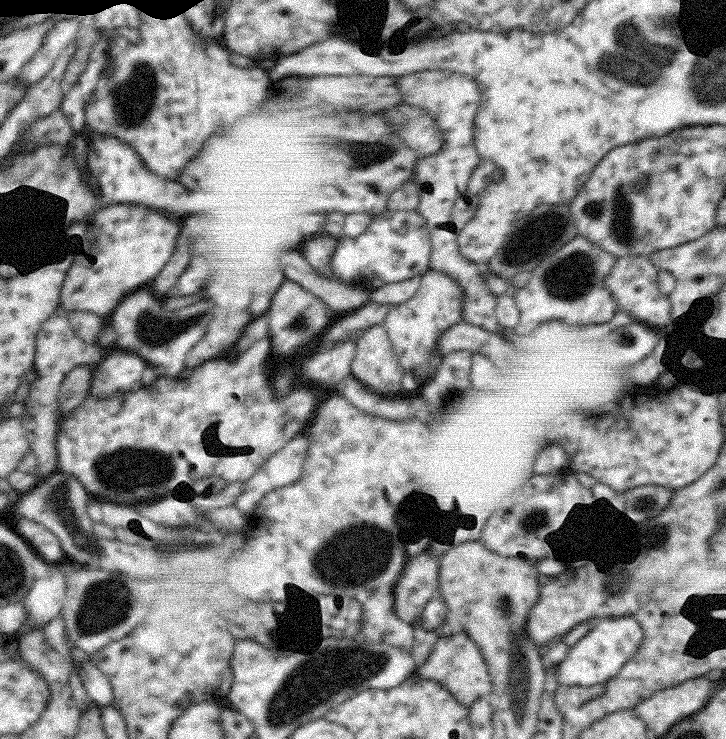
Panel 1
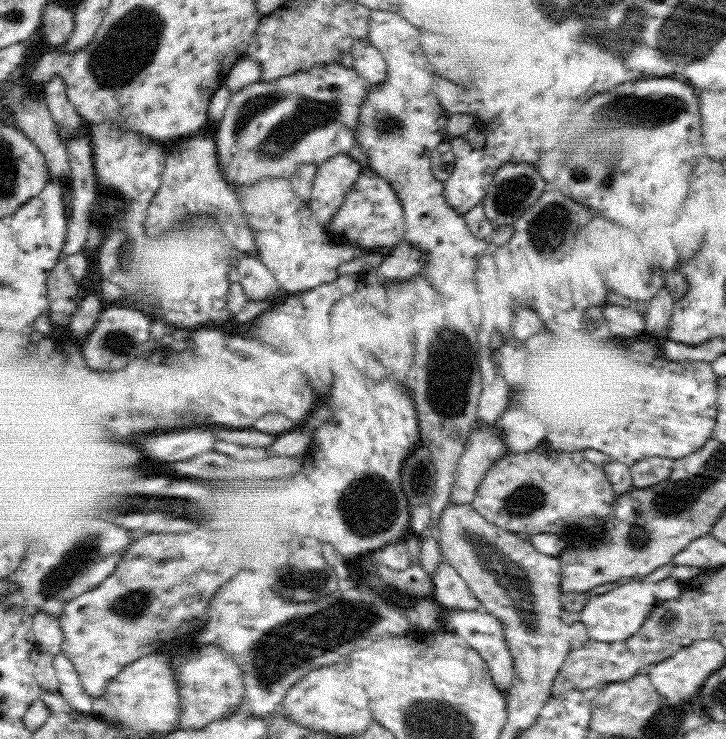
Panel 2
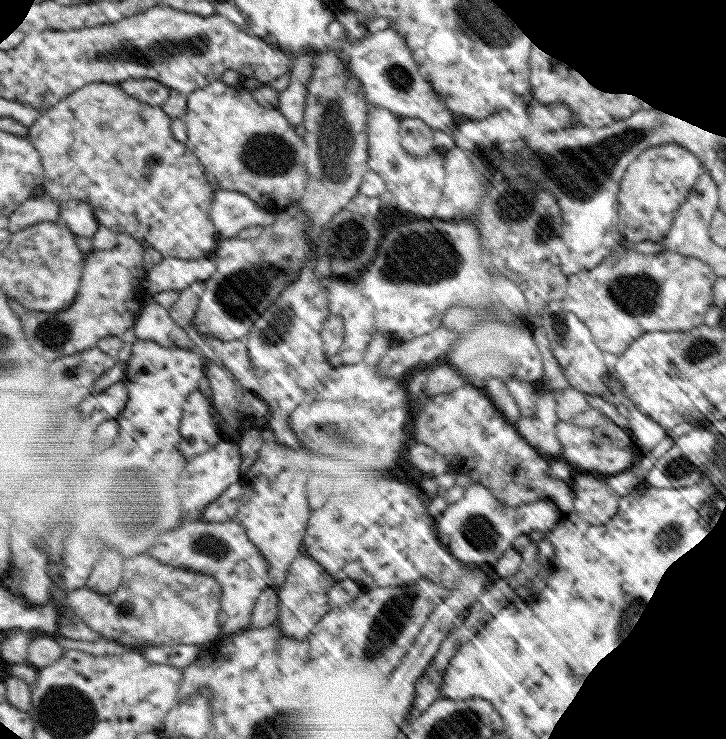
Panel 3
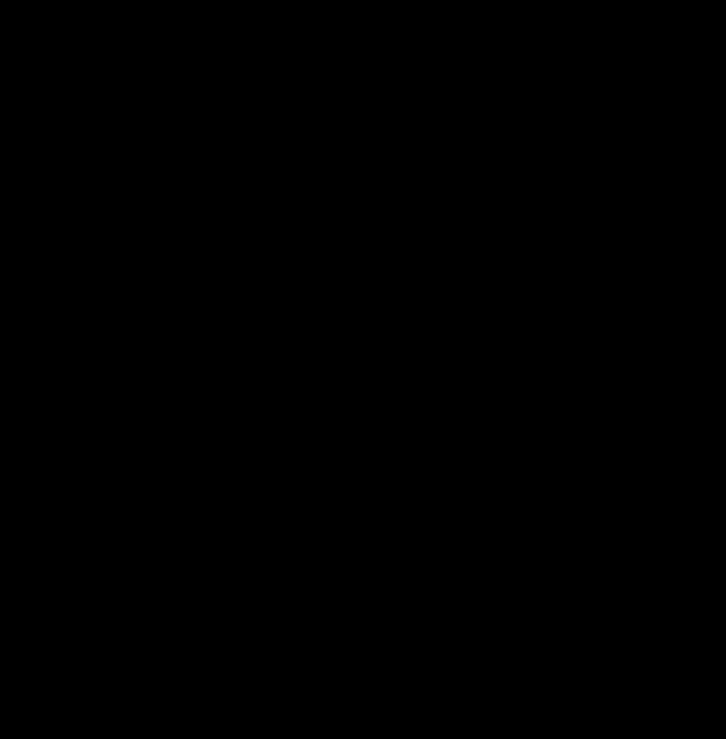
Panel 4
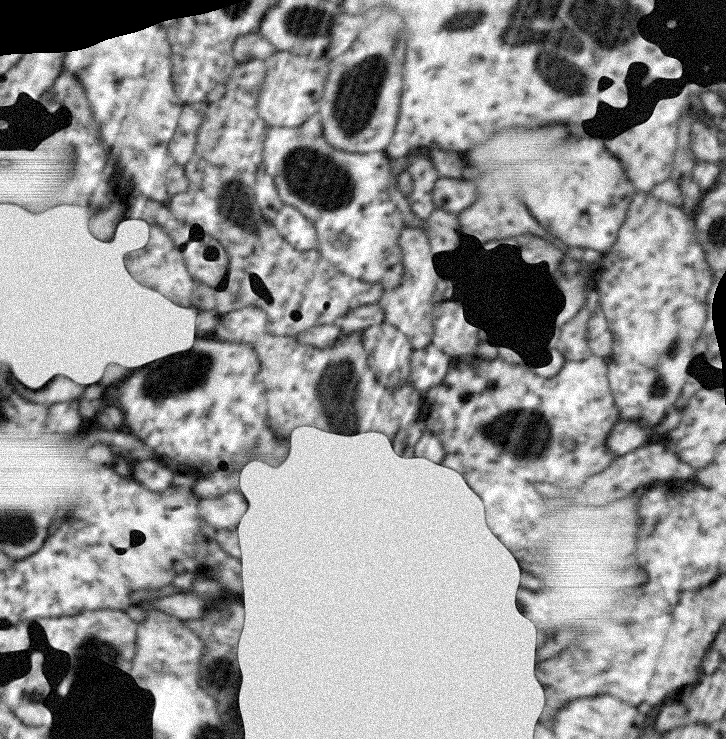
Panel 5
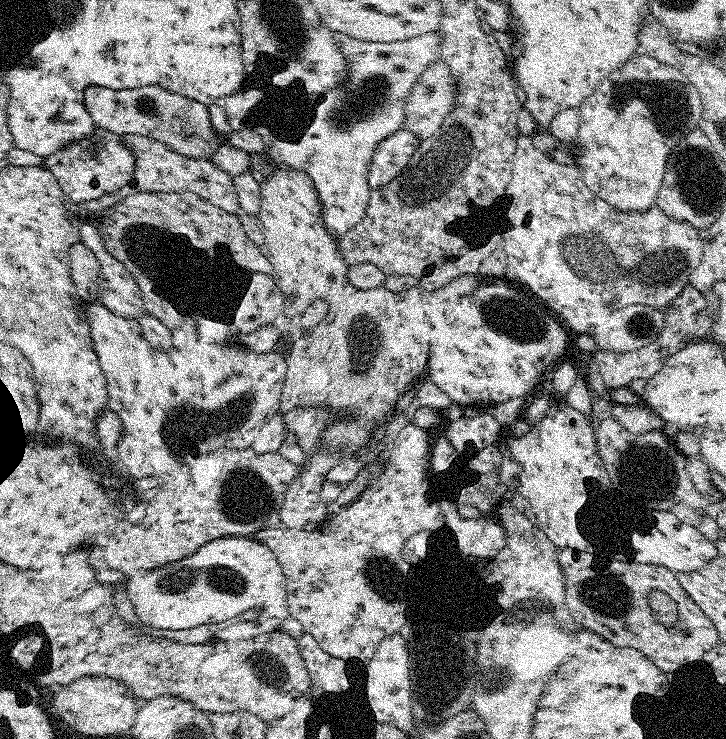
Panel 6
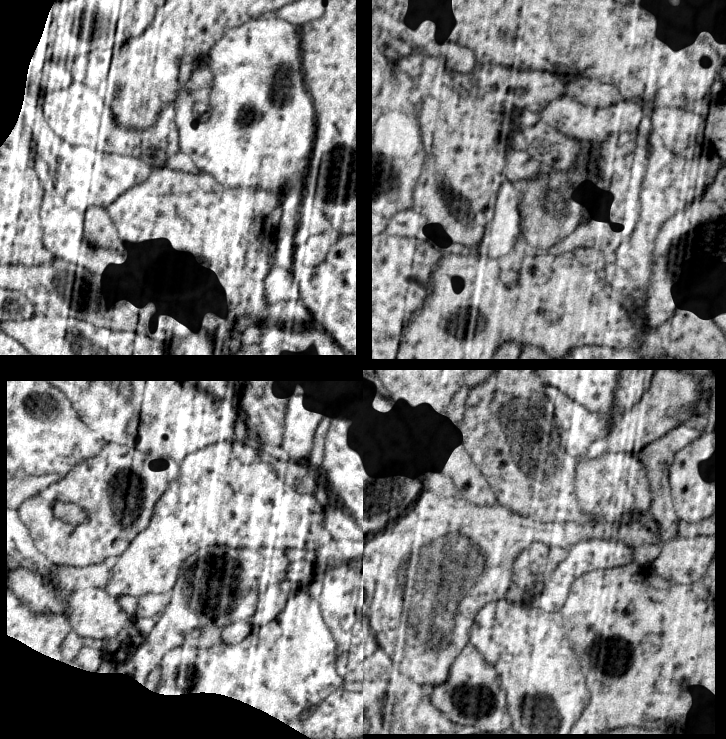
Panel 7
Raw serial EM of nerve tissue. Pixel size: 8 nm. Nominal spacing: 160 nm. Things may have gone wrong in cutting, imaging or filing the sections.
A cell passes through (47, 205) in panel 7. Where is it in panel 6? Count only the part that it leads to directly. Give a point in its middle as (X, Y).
(386, 693)

